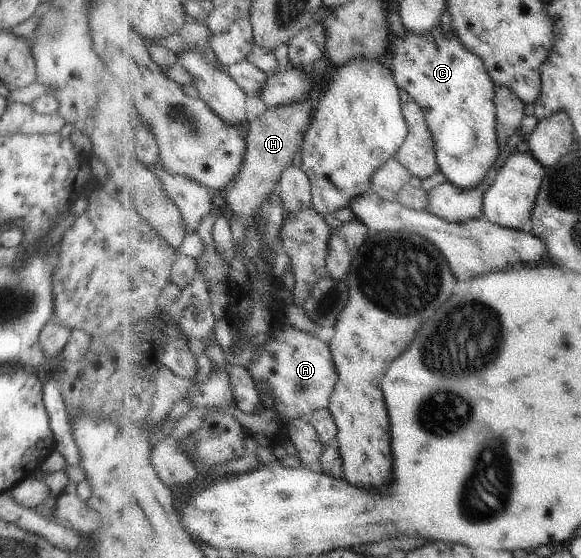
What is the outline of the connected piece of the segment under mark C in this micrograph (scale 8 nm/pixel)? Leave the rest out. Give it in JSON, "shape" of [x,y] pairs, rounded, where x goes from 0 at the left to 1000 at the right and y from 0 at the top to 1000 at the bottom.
{"shape":[[[754,48],[744,59],[709,59],[699,54],[699,63],[680,66],[670,113],[690,158],[704,165],[726,186],[726,195],[731,195],[747,253],[752,253],[759,306],[771,323],[799,339],[816,339],[826,328],[833,328],[862,274],[857,246],[855,154],[835,104],[816,88],[809,88],[781,52],[766,59],[761,48]]]}

